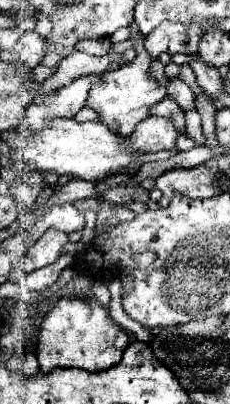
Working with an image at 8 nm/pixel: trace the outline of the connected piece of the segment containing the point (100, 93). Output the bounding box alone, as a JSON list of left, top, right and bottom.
[88,21,168,137]

